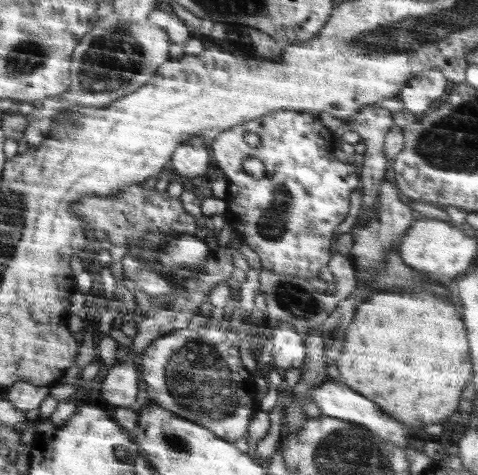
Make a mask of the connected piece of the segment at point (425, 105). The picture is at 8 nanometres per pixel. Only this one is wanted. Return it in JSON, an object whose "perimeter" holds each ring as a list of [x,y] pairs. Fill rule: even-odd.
{"perimeter":[[[432,69],[432,71],[422,72],[421,76],[416,76],[402,88],[401,92],[396,93],[396,98],[404,106],[404,110],[412,114],[422,114],[430,108],[430,104],[440,99],[446,90],[448,79],[442,74],[442,69]]]}

